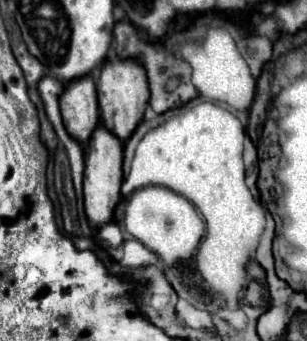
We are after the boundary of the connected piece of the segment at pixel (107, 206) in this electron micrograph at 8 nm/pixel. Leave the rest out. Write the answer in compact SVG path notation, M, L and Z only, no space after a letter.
M103 123L97 125L93 135L87 143L85 153L85 181L83 181L83 195L85 195L85 213L89 221L97 225L105 225L113 221L115 207L121 199L121 183L123 183L123 143L117 135L113 135Z

